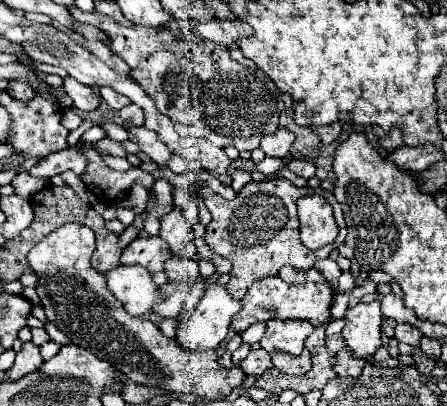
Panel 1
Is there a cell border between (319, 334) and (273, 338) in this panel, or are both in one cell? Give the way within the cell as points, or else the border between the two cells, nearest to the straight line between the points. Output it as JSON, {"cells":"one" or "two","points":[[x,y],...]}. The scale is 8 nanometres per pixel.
{"cells":"two","points":[[304,347],[306,339],[314,332],[314,327]]}

